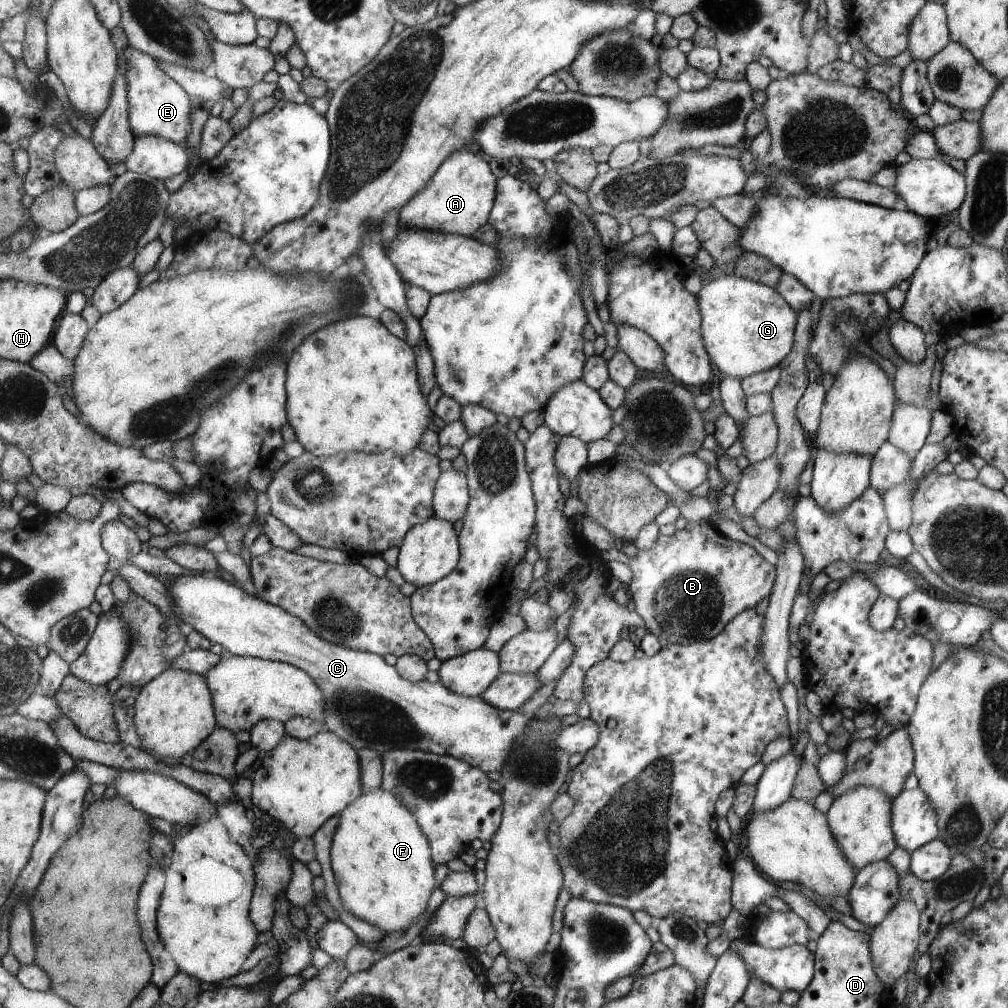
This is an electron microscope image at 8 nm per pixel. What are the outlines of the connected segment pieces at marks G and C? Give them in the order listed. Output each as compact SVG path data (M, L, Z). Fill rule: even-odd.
M732 274L705 283L709 284L697 292L702 312L702 340L721 375L741 380L783 362L792 350L797 320L788 301L775 288Z
M197 572L197 574L175 576L174 580L167 584L167 590L169 590L169 594L171 594L171 602L173 602L171 608L175 610L175 616L183 620L185 628L187 630L197 630L199 634L203 634L203 636L209 638L211 642L221 645L224 652L235 656L256 656L263 659L271 659L272 661L281 661L292 664L301 670L305 670L305 672L309 672L325 694L325 712L327 712L327 722L325 724L326 730L339 734L343 740L349 740L357 750L361 750L361 748L373 748L381 755L384 752L387 752L387 750L395 750L395 748L407 748L415 751L423 750L423 752L431 752L439 755L449 754L461 758L461 760L465 760L465 762L469 762L469 764L481 768L481 770L484 770L486 773L493 771L501 772L503 766L509 762L509 756L511 756L513 748L517 746L517 738L519 738L519 736L525 736L525 732L529 730L531 720L534 719L533 717L527 716L527 714L521 714L519 711L501 710L501 708L489 704L487 700L483 700L483 698L479 696L469 698L457 694L457 692L453 692L453 690L447 688L447 686L441 682L434 683L425 679L413 684L413 682L409 682L409 680L405 680L404 676L401 676L396 665L389 666L389 664L385 662L383 656L373 654L372 652L361 652L361 650L353 650L352 648L345 648L345 646L331 644L331 642L323 640L319 634L315 634L315 632L313 632L313 630L311 630L311 628L309 628L299 616L293 616L293 614L287 612L287 610L281 608L281 606L271 604L266 600L253 596L251 593L245 592L245 590L235 582L230 583L220 577L209 577L205 573L199 574L199 572Z

